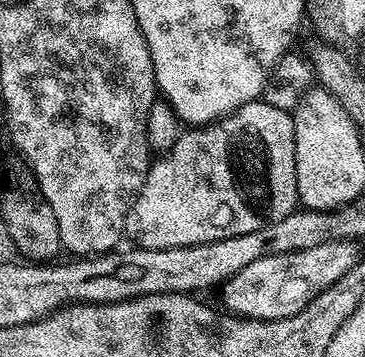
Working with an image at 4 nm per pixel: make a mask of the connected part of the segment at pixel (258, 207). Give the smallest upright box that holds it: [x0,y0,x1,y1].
[124,100,298,249]

